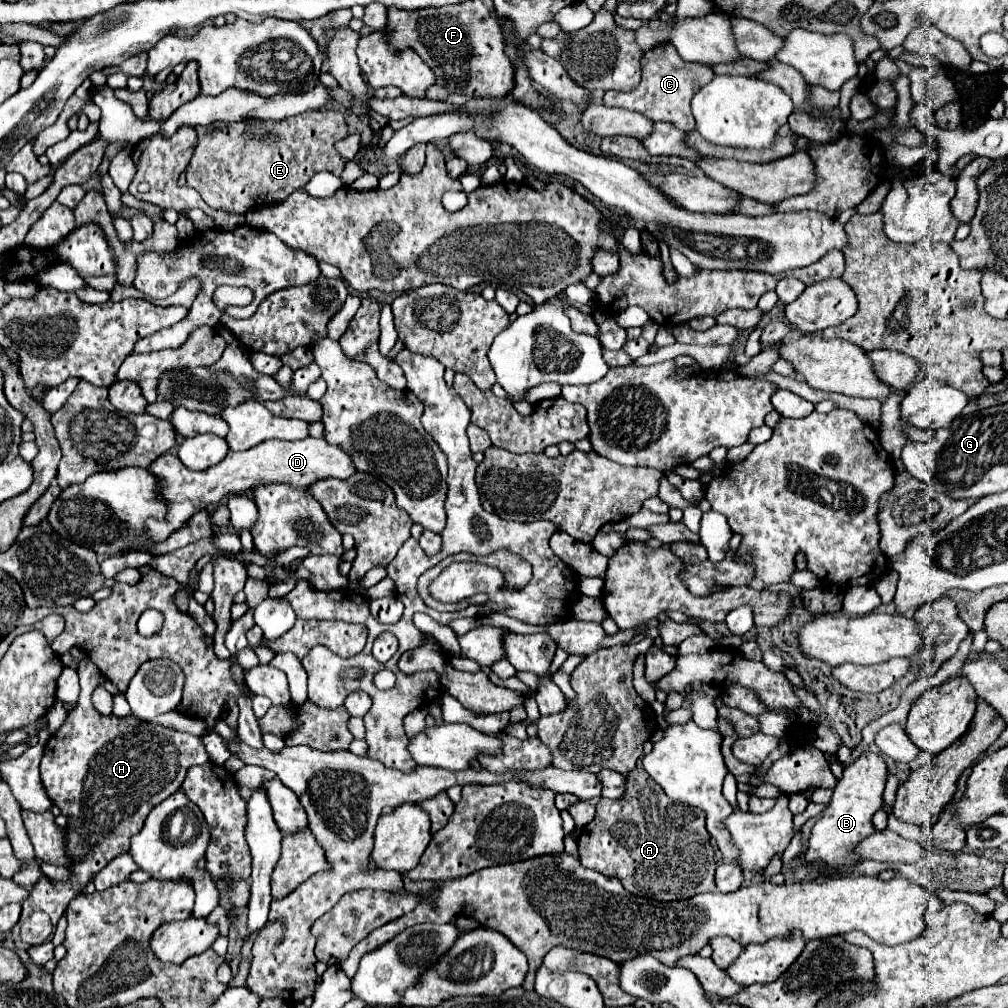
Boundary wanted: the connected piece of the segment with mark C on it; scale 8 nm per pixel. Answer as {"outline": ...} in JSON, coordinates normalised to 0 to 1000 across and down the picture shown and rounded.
{"outline":[[[658,42],[638,56],[638,75],[636,83],[628,87],[626,91],[600,91],[600,105],[616,105],[622,109],[630,109],[640,113],[642,117],[650,121],[666,121],[674,129],[686,131],[689,127],[689,117],[686,113],[684,101],[689,95],[691,89],[697,87],[697,83],[705,81],[709,77],[709,71],[703,65],[689,65],[686,62],[678,62],[666,42]]]}

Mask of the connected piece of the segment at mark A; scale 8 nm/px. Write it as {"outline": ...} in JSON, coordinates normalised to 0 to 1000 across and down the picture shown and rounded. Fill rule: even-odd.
{"outline":[[[638,762],[622,768],[622,784],[616,794],[596,792],[592,808],[574,831],[574,853],[600,869],[612,869],[620,883],[656,895],[688,891],[695,885],[709,885],[709,845],[701,843],[703,825],[697,804],[668,796],[642,772]]]}

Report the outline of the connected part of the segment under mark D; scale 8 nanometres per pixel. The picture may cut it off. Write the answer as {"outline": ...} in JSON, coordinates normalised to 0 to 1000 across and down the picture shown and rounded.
{"outline":[[[301,435],[293,438],[281,438],[281,437],[269,437],[259,438],[257,442],[251,442],[249,446],[241,448],[229,448],[217,462],[209,462],[199,468],[191,468],[172,450],[166,448],[158,452],[150,460],[150,468],[156,470],[162,478],[162,492],[168,498],[168,510],[164,518],[150,516],[146,520],[146,526],[150,528],[152,536],[162,536],[168,530],[172,530],[174,524],[182,522],[195,506],[207,504],[217,500],[221,492],[229,490],[241,490],[247,488],[255,480],[269,480],[269,478],[285,478],[291,482],[307,482],[314,476],[322,474],[336,474],[342,476],[354,468],[348,452],[338,444],[326,440],[322,435]]]}

